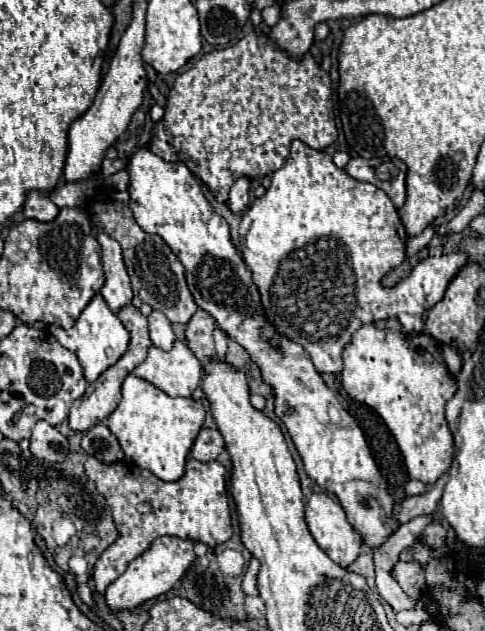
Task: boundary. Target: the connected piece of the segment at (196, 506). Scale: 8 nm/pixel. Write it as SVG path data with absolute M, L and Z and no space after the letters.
M88 458L84 468L86 476L98 486L98 490L112 506L114 522L120 530L120 538L102 552L92 568L90 582L94 586L94 592L98 594L104 594L106 586L114 582L126 570L126 566L146 550L146 544L150 544L158 536L168 534L182 540L196 540L210 548L232 538L232 518L224 480L226 468L220 462L198 462L194 458L188 458L184 476L176 482L162 482L150 472L132 476L130 466L104 466L96 458Z

